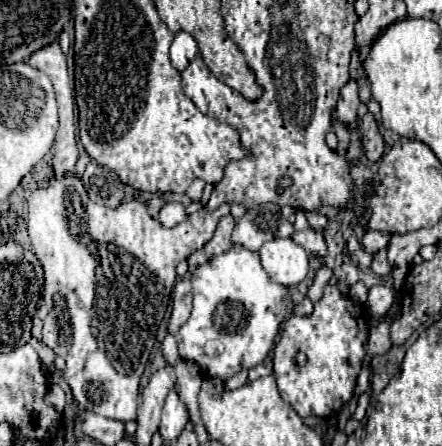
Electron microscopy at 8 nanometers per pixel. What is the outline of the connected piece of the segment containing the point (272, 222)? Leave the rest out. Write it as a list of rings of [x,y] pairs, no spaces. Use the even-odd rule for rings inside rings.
[[[266,203],[248,209],[246,215],[236,221],[232,241],[250,251],[258,251],[266,241],[274,237],[290,237],[292,233],[294,227],[282,217],[280,207]]]

